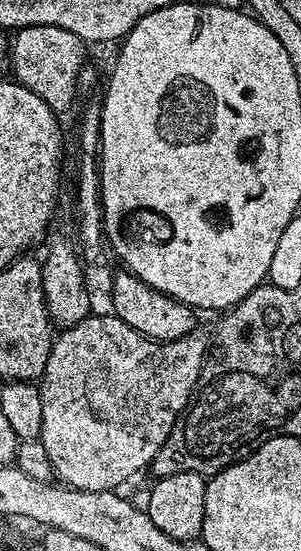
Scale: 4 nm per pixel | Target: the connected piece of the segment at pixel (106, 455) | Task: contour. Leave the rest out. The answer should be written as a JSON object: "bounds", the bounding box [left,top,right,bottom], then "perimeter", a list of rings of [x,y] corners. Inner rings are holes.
{"bounds":[39,313,207,491],"perimeter":[[[93,313],[82,323],[64,328],[53,340],[53,348],[49,350],[49,356],[47,357],[47,369],[39,380],[41,396],[43,397],[43,429],[41,430],[40,440],[43,449],[47,449],[47,457],[53,466],[54,476],[64,486],[74,487],[80,491],[117,491],[120,488],[120,483],[127,482],[136,471],[141,471],[144,467],[146,470],[152,464],[155,453],[159,453],[163,441],[167,441],[177,418],[181,416],[185,406],[192,399],[193,388],[197,385],[197,378],[201,372],[201,365],[206,354],[207,339],[205,343],[205,339],[200,333],[184,335],[183,338],[170,343],[158,343],[155,339],[146,339],[144,335],[140,335],[135,329],[131,329],[131,325],[127,325],[112,313],[106,313],[106,315]]]}

